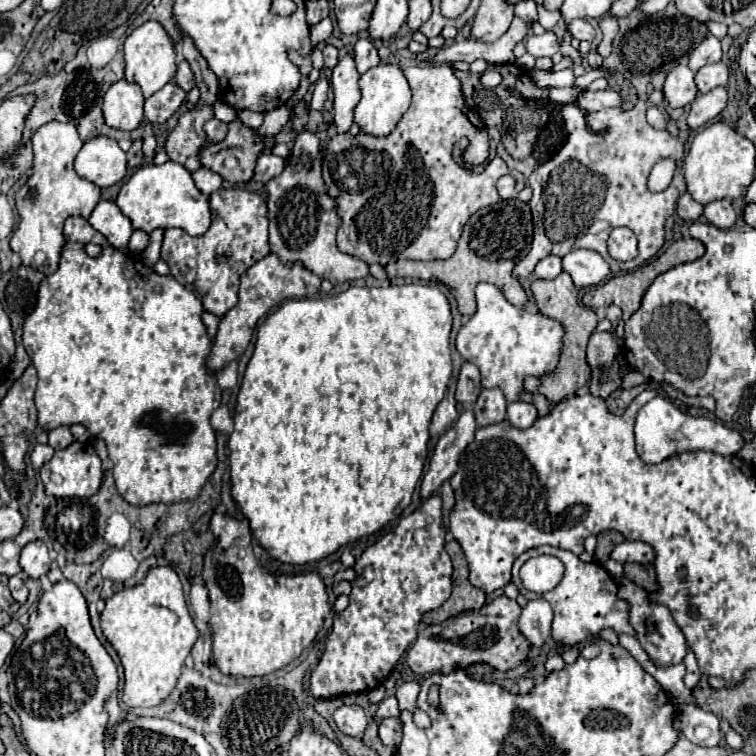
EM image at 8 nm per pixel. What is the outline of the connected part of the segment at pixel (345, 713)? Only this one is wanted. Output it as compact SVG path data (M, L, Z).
M356 704L340 706L334 712L334 720L336 720L336 726L340 728L340 732L344 732L348 736L354 736L354 738L362 738L364 730L368 726L366 712Z

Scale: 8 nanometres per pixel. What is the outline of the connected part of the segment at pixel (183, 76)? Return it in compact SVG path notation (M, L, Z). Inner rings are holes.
M186 60L178 64L178 72L176 72L176 86L180 86L184 92L190 92L190 90L196 86L196 82L194 82L194 74L192 74L192 70L190 70L190 66L188 66L188 62L186 62Z

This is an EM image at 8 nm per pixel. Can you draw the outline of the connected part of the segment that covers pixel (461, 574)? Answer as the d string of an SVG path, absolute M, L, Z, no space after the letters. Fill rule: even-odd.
M450 540L446 544L446 550L448 550L448 556L452 558L452 564L454 564L452 596L446 600L446 604L442 608L424 614L422 620L428 626L436 624L436 622L444 622L452 616L458 616L460 612L466 612L466 610L480 610L486 602L486 594L468 582L468 564L466 564L466 558L464 558L460 544L456 540Z

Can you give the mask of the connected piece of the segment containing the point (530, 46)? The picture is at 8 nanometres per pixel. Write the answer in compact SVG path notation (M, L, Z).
M544 32L542 36L530 36L530 38L526 38L526 50L534 58L540 58L540 56L552 58L560 50L560 44L558 44L558 38L556 38L554 32Z

